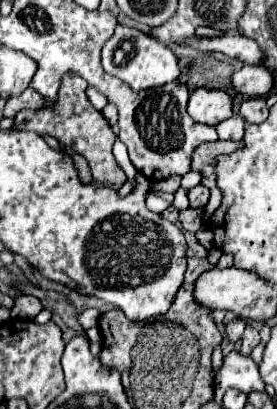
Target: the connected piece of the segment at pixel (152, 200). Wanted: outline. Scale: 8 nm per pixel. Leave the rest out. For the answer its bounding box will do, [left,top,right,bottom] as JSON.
[146,191,172,213]

